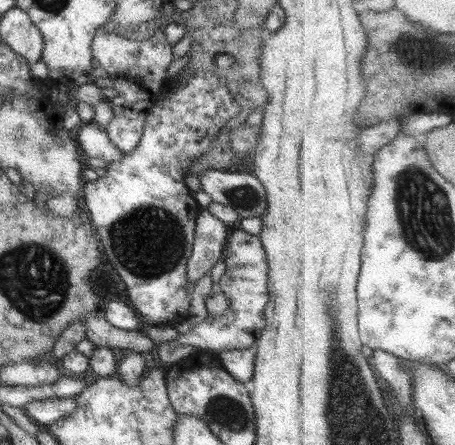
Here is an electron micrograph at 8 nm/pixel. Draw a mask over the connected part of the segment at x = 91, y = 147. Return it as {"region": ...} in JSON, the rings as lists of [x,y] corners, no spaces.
{"region":[[[95,123],[83,125],[77,131],[77,141],[79,141],[78,146],[89,158],[98,157],[109,165],[123,156],[123,153],[111,143],[106,130]]]}

